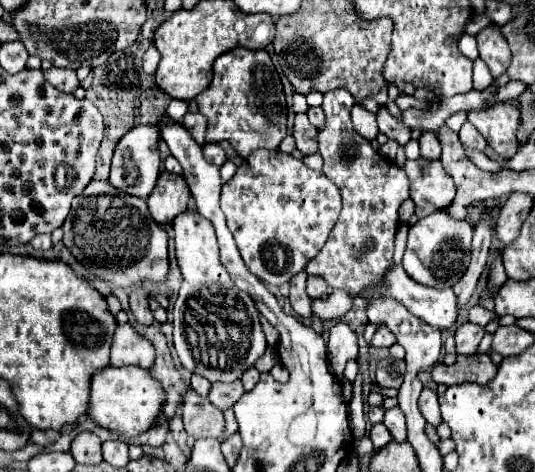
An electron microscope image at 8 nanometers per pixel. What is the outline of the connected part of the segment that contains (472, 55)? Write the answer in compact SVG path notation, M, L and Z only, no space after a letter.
M464 35L462 39L460 39L460 51L468 57L468 59L472 59L472 61L476 61L478 59L478 47L476 47L476 37L472 37L472 35Z

